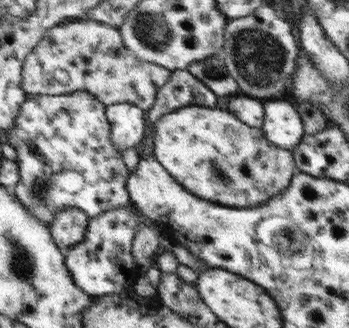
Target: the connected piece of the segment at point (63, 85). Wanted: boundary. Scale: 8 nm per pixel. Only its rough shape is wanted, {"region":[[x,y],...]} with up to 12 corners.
{"region":[[87,17],[27,57],[31,95],[90,92],[147,110],[172,74]]}

